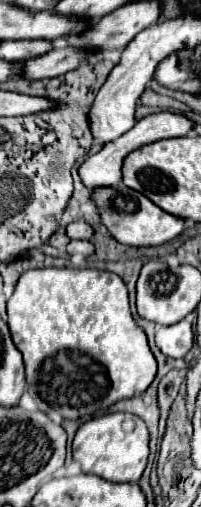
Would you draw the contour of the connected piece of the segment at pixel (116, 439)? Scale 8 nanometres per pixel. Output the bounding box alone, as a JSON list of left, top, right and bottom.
[72,412,150,482]

